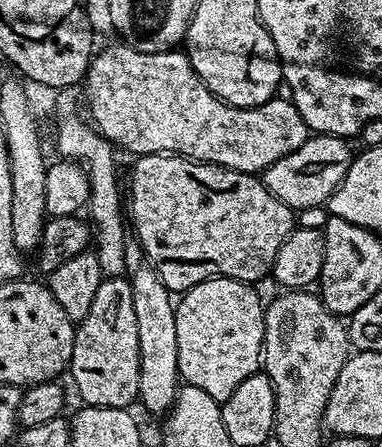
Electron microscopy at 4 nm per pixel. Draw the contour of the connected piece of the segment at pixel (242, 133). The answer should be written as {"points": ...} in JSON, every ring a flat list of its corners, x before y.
{"points":[[127,45,97,50,82,80,82,103,93,127,117,148,133,151,133,156,182,155,201,163,216,163,248,175,263,173,286,153,294,153,310,137,306,121,292,102,267,99,257,107,235,107,224,103,198,77,183,50,146,53]]}

